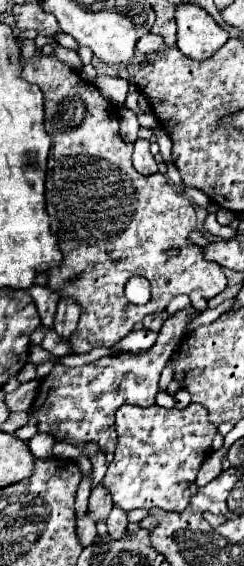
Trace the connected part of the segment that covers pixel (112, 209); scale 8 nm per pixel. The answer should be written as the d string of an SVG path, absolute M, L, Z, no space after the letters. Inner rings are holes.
M35 54L33 58L23 60L23 74L21 74L21 76L23 76L27 82L37 84L37 86L41 88L43 96L45 96L45 130L47 130L47 134L51 136L51 150L49 150L49 162L47 162L47 180L45 180L45 204L47 204L47 214L49 214L49 220L51 220L51 232L53 232L53 236L57 238L57 246L59 246L59 250L61 250L61 254L63 254L61 264L53 266L53 270L47 272L47 276L49 276L47 288L53 290L53 292L57 292L59 298L75 300L75 302L81 306L81 318L79 318L77 330L73 332L73 336L71 336L71 340L69 340L73 352L75 352L75 354L87 354L87 352L91 352L91 350L97 348L97 346L109 346L109 348L115 346L121 338L125 338L125 336L131 332L133 324L141 322L147 314L165 310L165 306L171 302L171 298L175 298L175 296L179 296L179 294L187 294L187 296L189 296L193 290L201 290L203 296L205 296L205 300L209 300L209 298L213 298L215 294L223 292L223 290L227 288L227 276L225 276L223 268L217 266L217 264L213 264L213 262L209 262L209 260L205 260L205 258L203 258L203 248L197 246L197 244L193 244L193 242L187 238L189 232L193 232L195 226L197 226L197 216L195 216L193 204L191 204L181 192L177 192L173 186L169 186L169 180L167 180L161 172L143 176L143 174L139 174L139 172L133 168L133 164L131 164L131 150L133 150L133 148L129 146L129 142L123 142L121 136L119 136L119 110L117 110L117 106L113 106L111 102L107 102L107 100L101 96L101 92L99 92L91 82L85 82L75 70L71 70L67 64L63 64L63 62L57 60L55 56L49 58L49 56L39 56L39 54ZM171 246L179 248L179 254L167 258L167 256L165 256L165 250L171 248ZM131 276L143 276L143 278L147 278L147 280L151 282L151 300L149 300L145 306L131 304L131 302L125 298L123 288L125 288L125 284L127 284L127 280L129 280Z

